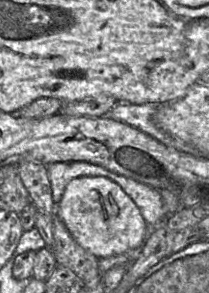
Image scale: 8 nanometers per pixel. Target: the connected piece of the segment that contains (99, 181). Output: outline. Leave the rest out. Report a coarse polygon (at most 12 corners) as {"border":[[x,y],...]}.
{"border":[[107,177],[66,186],[55,214],[97,258],[141,249],[149,226]]}

